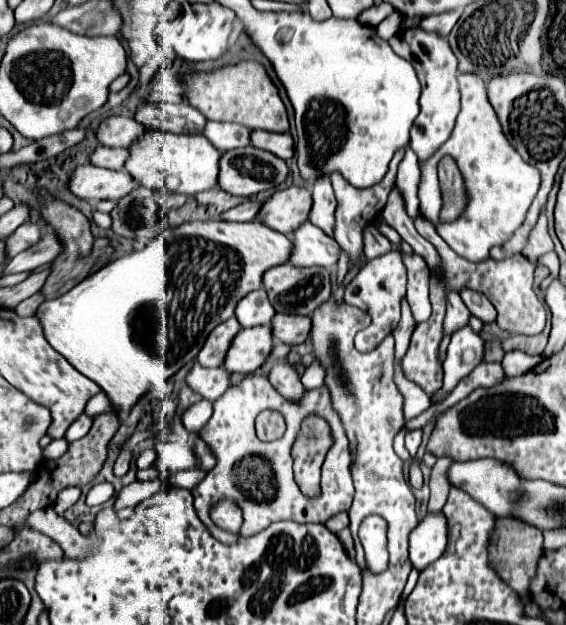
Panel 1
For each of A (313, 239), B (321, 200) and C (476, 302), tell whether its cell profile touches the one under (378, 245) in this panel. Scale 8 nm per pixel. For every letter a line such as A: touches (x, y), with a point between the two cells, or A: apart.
A: apart
B: apart
C: apart

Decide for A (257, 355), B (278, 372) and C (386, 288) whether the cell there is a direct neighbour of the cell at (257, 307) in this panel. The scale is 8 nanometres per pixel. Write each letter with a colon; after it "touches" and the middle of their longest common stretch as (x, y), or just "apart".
A: touches (256, 325)
B: apart
C: apart

